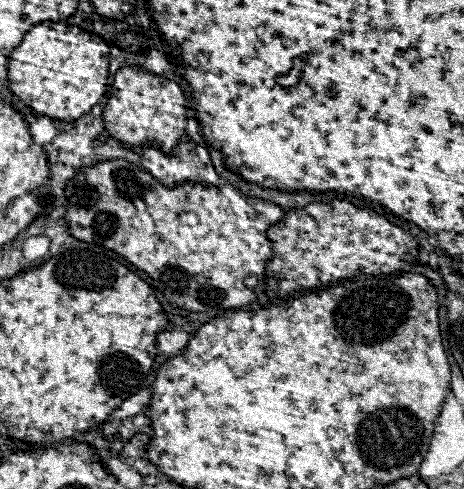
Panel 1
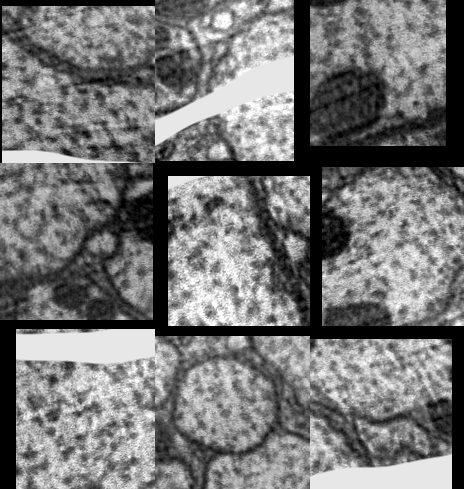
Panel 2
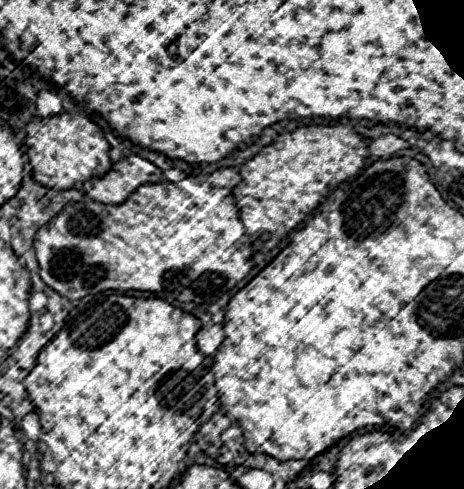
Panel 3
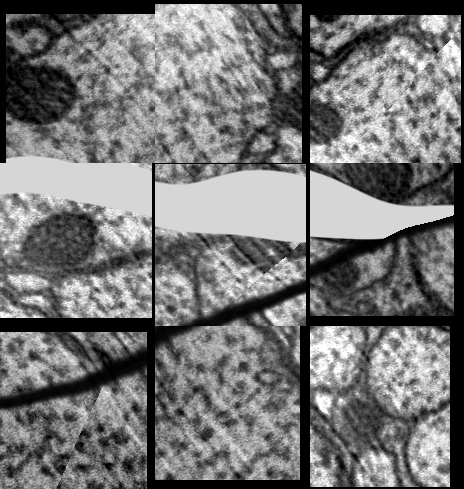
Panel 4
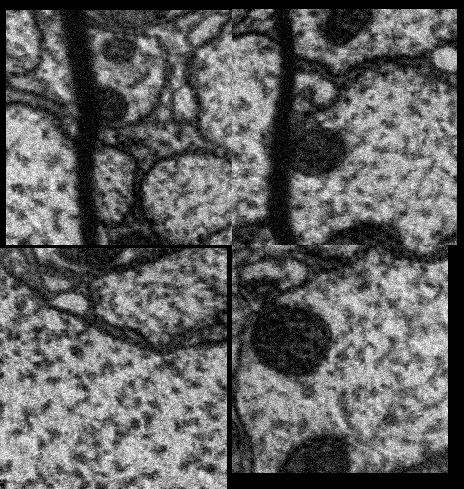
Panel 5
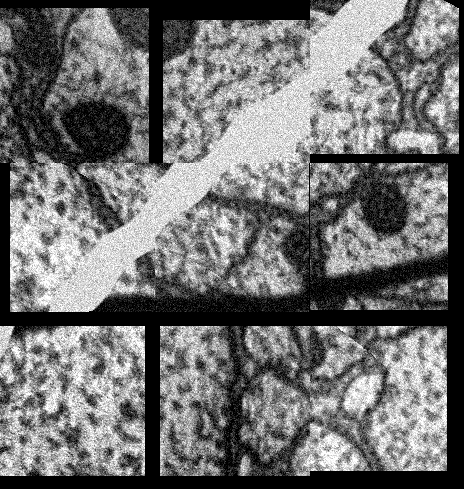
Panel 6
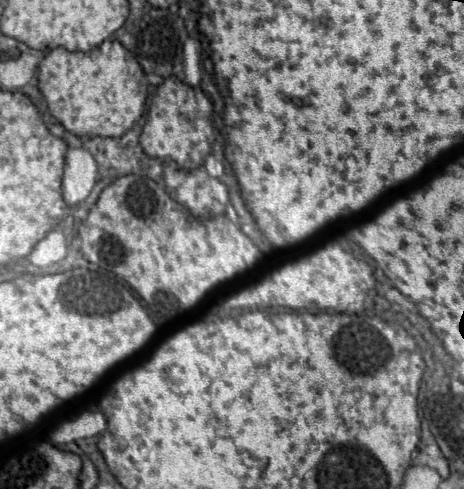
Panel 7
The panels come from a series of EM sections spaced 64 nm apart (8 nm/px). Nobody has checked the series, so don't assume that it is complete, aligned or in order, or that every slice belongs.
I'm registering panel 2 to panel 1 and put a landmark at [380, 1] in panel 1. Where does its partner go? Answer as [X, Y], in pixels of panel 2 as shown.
[72, 464]

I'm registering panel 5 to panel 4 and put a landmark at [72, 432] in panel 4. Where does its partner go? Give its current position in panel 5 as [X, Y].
[115, 451]

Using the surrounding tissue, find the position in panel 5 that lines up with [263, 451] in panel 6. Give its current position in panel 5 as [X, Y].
[113, 220]

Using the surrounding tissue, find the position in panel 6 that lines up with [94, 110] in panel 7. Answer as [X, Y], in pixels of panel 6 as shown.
[322, 456]

